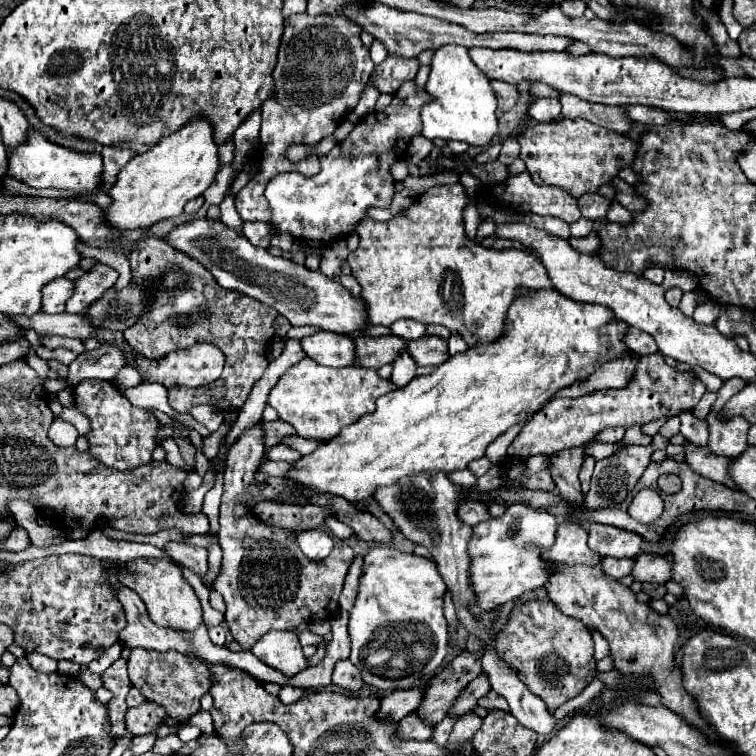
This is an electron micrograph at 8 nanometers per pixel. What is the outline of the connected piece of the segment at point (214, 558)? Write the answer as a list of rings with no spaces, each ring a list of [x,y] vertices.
[[[218,544],[208,546],[208,562],[212,564],[212,578],[220,572],[220,560],[222,560],[222,550]]]

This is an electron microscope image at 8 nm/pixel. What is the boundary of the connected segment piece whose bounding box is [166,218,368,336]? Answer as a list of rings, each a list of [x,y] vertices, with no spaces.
[[[198,218],[178,224],[168,232],[166,242],[186,256],[198,260],[222,288],[236,290],[276,308],[292,326],[316,326],[320,330],[350,336],[360,334],[368,326],[364,302],[352,298],[338,280],[326,278],[324,274],[308,270],[306,266],[288,258],[274,256],[268,248],[254,246],[244,234],[232,230],[220,220]]]

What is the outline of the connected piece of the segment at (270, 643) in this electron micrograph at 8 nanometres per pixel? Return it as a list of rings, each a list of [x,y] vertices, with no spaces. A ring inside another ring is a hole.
[[[276,630],[264,634],[250,652],[256,654],[256,658],[260,658],[264,664],[284,672],[286,676],[292,676],[308,666],[298,634],[292,630]]]

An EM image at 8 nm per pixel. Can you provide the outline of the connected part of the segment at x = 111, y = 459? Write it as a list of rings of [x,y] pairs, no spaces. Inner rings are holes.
[[[82,380],[72,388],[74,406],[88,416],[90,432],[86,434],[90,456],[110,468],[138,468],[152,462],[152,452],[158,446],[158,420],[150,410],[142,410],[108,380]]]

